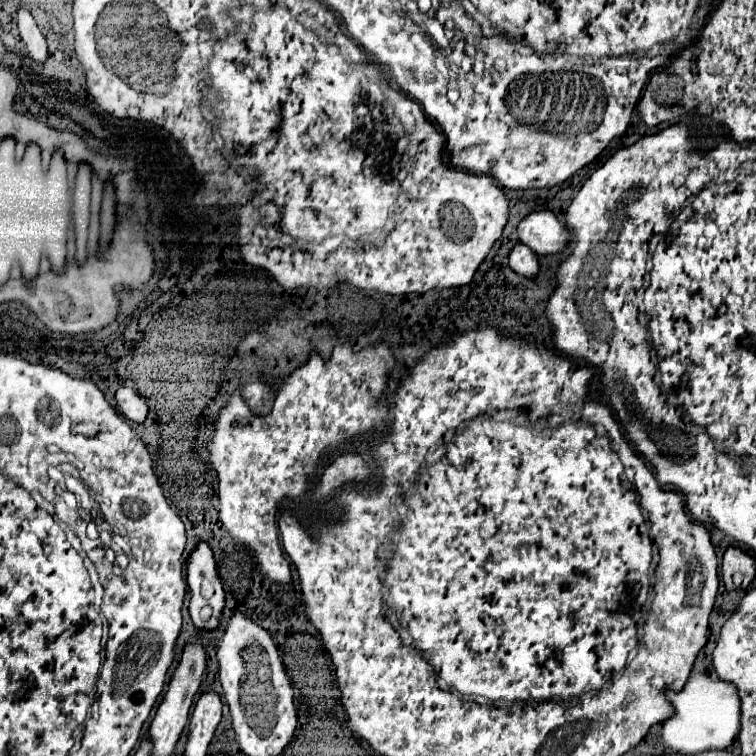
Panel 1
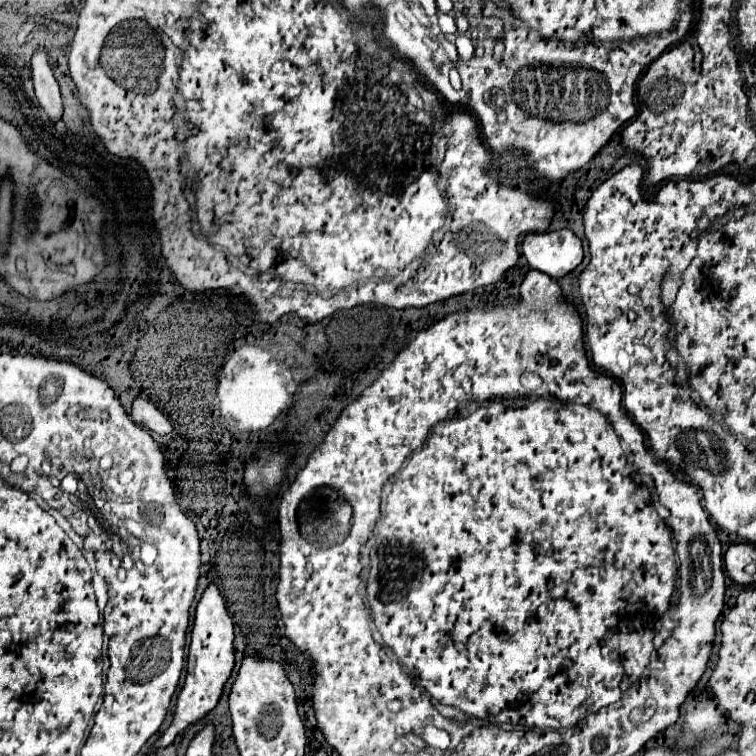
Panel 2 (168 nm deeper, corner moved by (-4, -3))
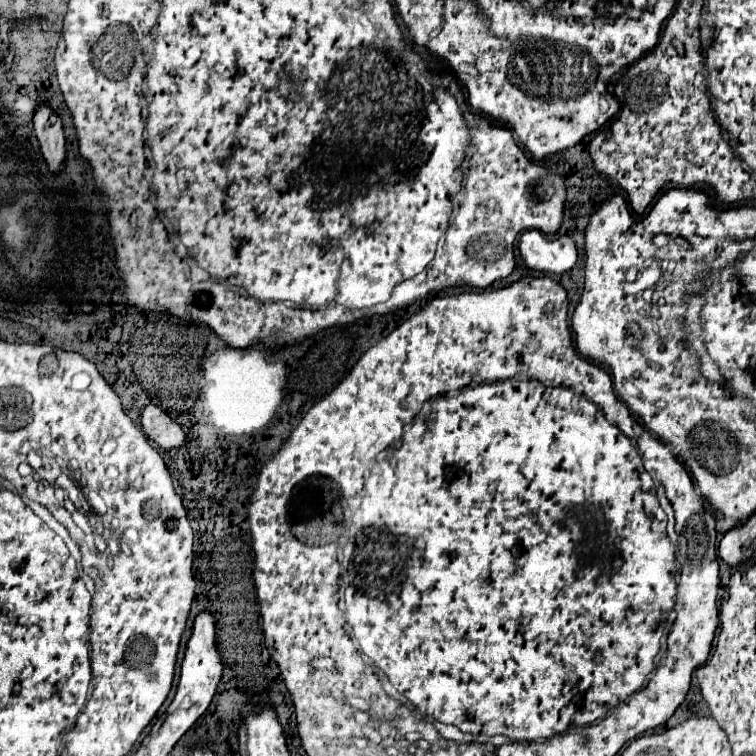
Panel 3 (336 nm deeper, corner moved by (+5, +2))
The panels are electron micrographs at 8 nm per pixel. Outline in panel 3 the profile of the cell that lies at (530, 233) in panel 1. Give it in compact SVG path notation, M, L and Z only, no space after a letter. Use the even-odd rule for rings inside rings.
M536 230L522 234L520 254L530 268L552 274L564 274L572 270L578 260L578 250L570 236L550 242Z

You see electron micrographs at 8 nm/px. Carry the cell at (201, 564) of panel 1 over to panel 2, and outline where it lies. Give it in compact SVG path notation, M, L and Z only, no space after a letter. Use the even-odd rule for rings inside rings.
M209 583L197 603L197 609L195 609L195 621L193 621L193 631L191 631L191 649L189 649L189 661L187 661L187 679L185 679L185 685L177 697L175 719L155 745L167 747L169 743L173 743L173 739L177 735L183 735L183 731L191 723L199 721L205 713L209 713L217 705L221 691L223 691L223 685L229 679L233 665L235 665L233 623L227 613L225 599L221 597L221 591L217 589L217 585Z

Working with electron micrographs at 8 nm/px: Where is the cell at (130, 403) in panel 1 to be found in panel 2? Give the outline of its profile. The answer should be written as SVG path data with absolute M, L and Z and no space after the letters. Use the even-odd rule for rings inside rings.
M135 397L133 405L131 405L131 417L137 425L159 433L159 435L167 435L171 433L171 423L161 415L161 411L157 411L157 407L153 407L149 401L145 401L143 397Z

